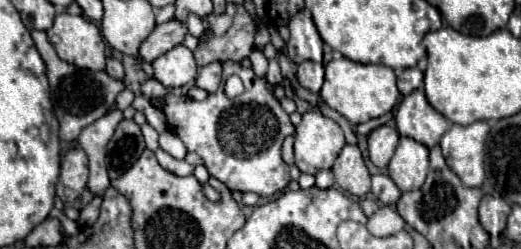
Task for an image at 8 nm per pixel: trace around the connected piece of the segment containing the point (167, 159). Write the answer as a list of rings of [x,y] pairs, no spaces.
[[[159,148],[155,154],[157,154],[159,164],[161,164],[165,170],[169,170],[169,172],[173,172],[173,174],[177,174],[177,176],[189,176],[189,174],[193,174],[193,166],[187,164],[185,160],[177,160],[177,158],[173,158],[171,154],[167,154],[167,152],[161,150],[161,148]]]

